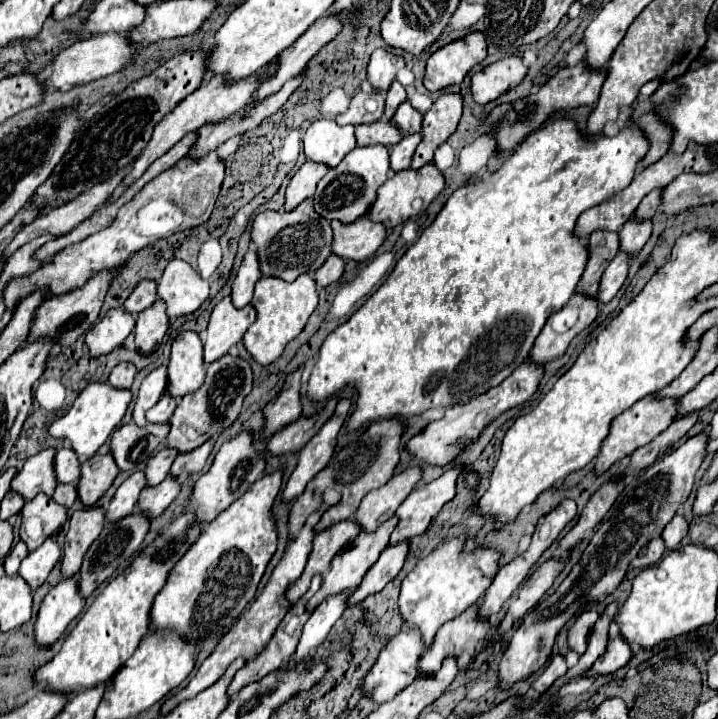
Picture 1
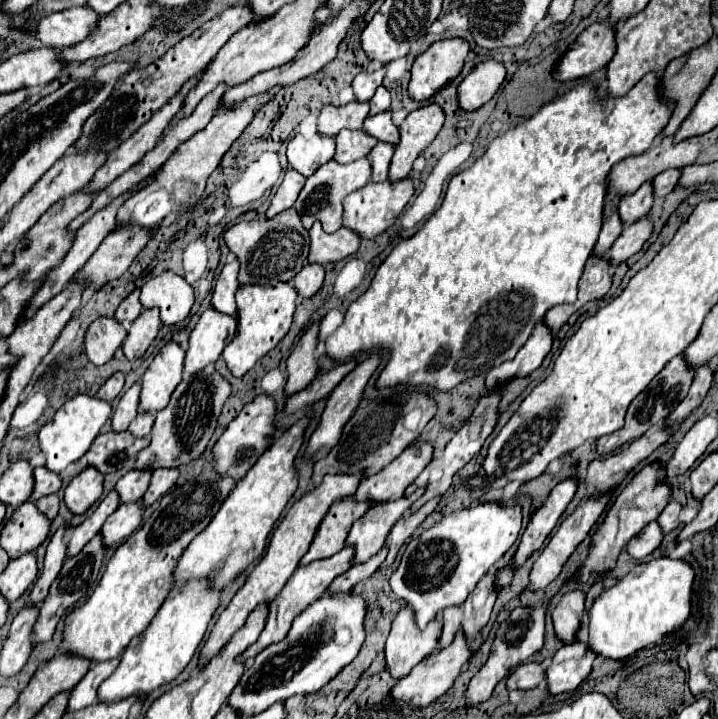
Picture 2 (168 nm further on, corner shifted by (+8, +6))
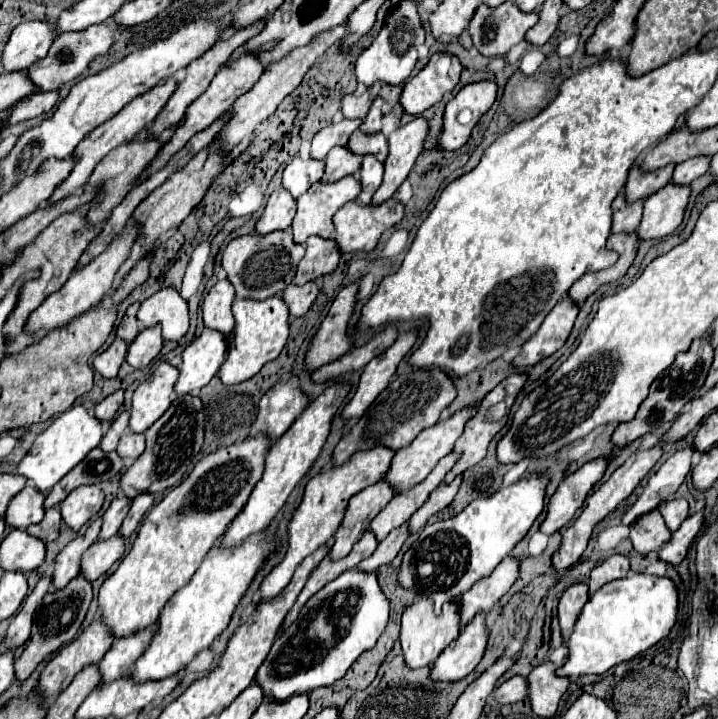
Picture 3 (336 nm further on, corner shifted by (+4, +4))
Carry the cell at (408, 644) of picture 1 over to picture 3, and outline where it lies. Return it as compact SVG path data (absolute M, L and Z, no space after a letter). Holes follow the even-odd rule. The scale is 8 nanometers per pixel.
M427 598L417 600L415 604L407 606L403 612L403 622L401 622L401 646L403 646L403 656L405 656L405 666L409 668L421 668L429 666L439 658L439 654L459 636L459 612L457 604L449 602L443 606L441 614L433 612L433 606L427 602Z

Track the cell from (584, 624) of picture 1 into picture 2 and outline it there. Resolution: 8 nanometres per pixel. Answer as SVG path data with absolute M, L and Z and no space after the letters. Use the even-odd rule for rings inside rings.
M571 590L565 592L553 610L555 634L561 642L569 644L575 640L575 632L581 626L581 616L585 614L585 592Z

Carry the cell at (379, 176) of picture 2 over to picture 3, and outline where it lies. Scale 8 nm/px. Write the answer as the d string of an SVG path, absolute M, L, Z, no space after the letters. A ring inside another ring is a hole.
M367 154L363 158L363 166L361 166L361 172L359 172L359 180L363 182L363 190L359 194L359 202L361 204L369 204L373 194L377 192L377 188L381 186L383 182L383 162L379 162L373 154Z

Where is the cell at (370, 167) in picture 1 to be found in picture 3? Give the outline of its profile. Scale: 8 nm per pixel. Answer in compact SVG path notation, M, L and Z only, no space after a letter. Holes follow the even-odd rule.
M345 176L337 182L315 182L299 200L297 200L297 214L293 218L293 238L295 242L303 244L309 236L321 236L321 238L331 238L335 232L333 226L333 216L335 212L347 204L349 200L355 200L359 196L361 190L361 182L355 176Z

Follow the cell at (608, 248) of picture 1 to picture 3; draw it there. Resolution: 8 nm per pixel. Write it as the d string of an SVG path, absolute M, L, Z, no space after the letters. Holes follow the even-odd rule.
M623 192L613 200L613 234L631 234L637 230L641 222L641 212L643 212L643 202L627 204L623 198Z

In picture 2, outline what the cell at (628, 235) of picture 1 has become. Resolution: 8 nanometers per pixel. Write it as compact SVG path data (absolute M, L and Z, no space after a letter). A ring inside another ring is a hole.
M647 180L637 192L629 194L629 196L621 196L619 200L619 216L623 220L625 226L637 222L639 218L643 218L653 206L653 188L651 188L651 180Z

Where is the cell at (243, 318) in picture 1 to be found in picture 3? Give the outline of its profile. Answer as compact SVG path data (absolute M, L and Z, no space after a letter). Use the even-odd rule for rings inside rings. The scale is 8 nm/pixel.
M203 328L199 338L183 350L183 364L175 392L189 394L191 390L203 388L225 362L225 354L227 338L219 330Z

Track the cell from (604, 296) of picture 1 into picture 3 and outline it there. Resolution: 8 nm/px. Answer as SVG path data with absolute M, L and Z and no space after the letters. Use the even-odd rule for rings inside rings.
M667 184L667 188L655 192L645 200L643 220L637 228L639 240L665 238L675 232L675 228L683 222L683 214L689 202L689 186Z

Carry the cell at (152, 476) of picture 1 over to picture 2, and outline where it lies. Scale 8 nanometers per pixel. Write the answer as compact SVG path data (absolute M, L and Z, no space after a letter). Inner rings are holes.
M131 470L131 472L127 472L115 484L115 490L119 494L119 504L141 500L143 494L145 494L145 490L147 490L147 486L149 486L151 472L153 470Z

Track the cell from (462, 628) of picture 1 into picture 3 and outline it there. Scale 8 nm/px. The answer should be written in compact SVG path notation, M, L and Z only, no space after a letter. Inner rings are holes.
M507 556L491 572L491 576L483 578L483 582L475 586L475 590L469 590L467 594L463 594L461 604L459 604L459 614L461 614L459 626L463 628L467 622L471 622L471 618L477 612L485 612L485 614L491 612L495 602L499 602L509 592L509 588L515 584L517 570L519 570L519 562Z

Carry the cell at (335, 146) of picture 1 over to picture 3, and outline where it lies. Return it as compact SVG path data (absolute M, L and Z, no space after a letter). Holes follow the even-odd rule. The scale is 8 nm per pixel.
M293 158L285 170L283 170L283 186L299 198L305 194L305 190L311 188L313 182L317 182L323 176L325 160L317 158Z

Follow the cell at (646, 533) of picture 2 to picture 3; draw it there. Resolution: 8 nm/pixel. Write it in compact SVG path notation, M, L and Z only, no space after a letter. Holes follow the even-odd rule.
M659 510L643 514L641 518L637 518L635 524L631 524L629 540L633 542L633 548L639 554L649 554L651 550L659 550L663 544L667 544L669 538L671 532L667 530Z

